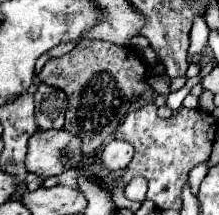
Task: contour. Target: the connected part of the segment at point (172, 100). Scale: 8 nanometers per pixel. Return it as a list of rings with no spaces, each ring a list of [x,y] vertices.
[[[199,75],[188,79],[184,87],[176,92],[171,92],[168,94],[166,105],[173,111],[179,110],[182,106],[183,100],[190,93],[190,90],[200,82]]]

